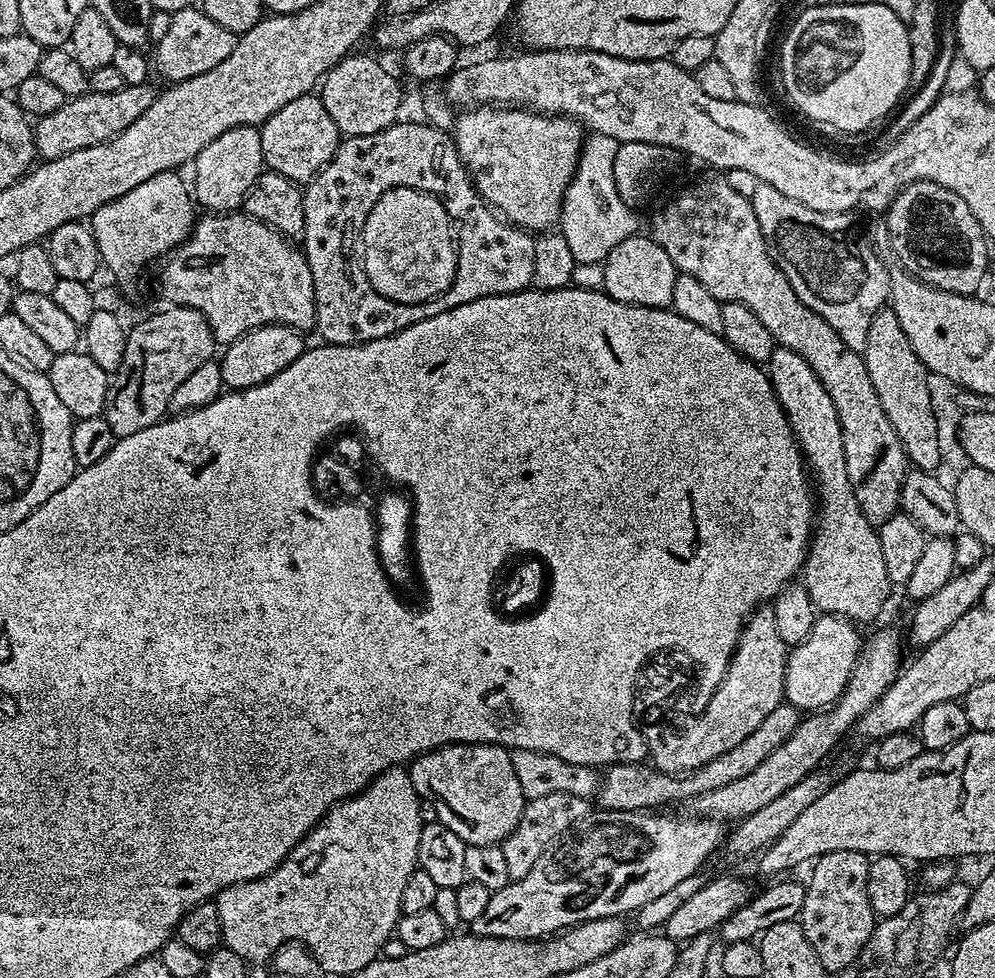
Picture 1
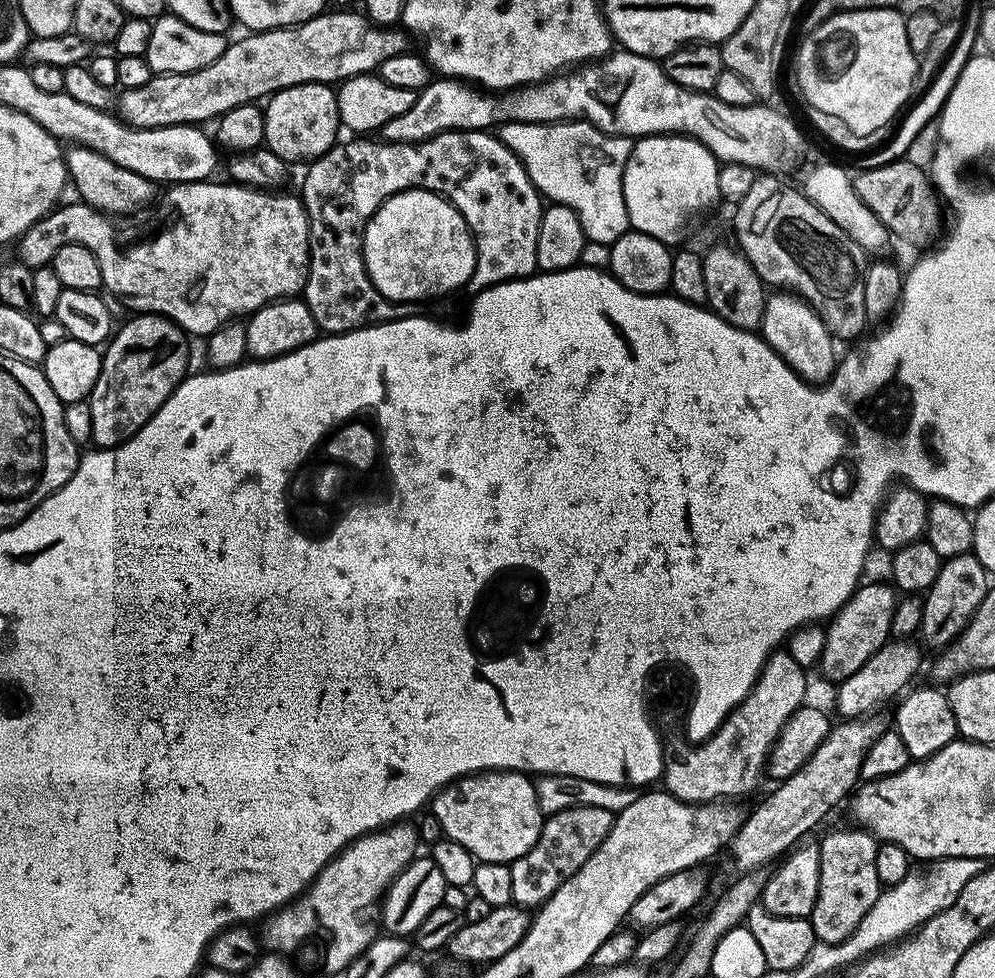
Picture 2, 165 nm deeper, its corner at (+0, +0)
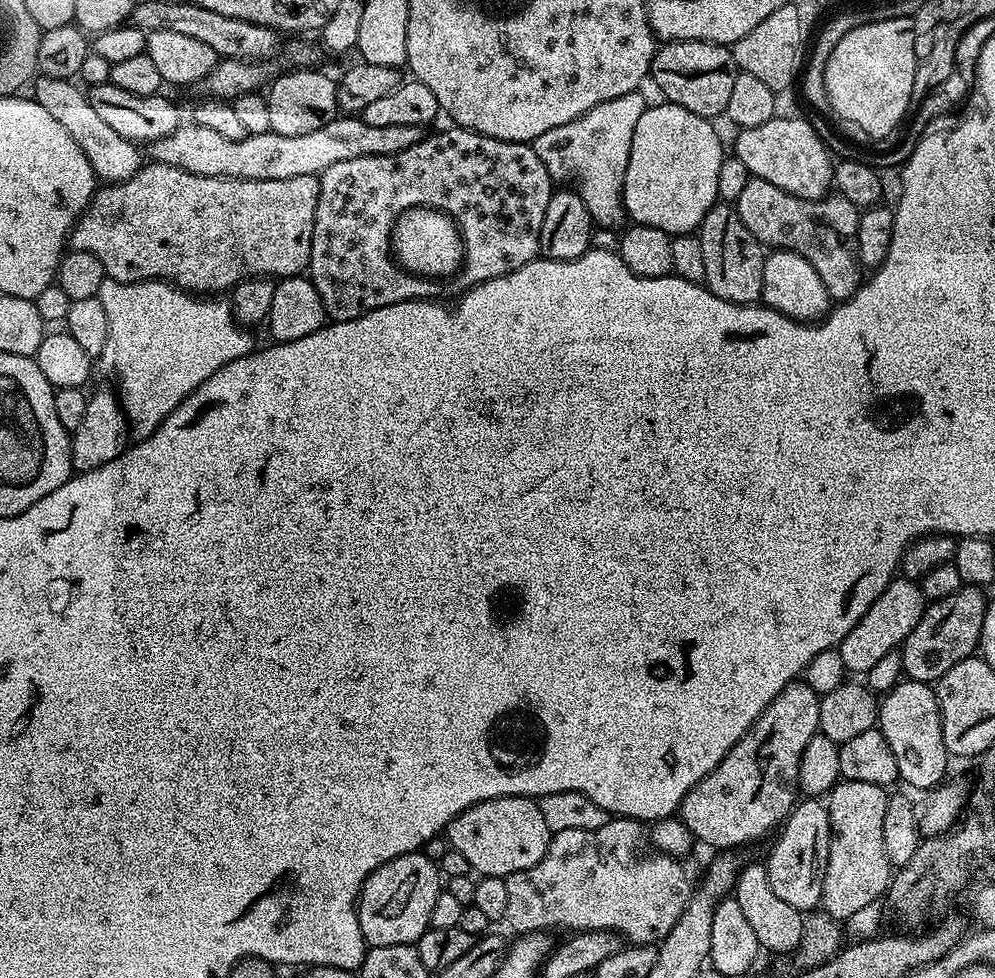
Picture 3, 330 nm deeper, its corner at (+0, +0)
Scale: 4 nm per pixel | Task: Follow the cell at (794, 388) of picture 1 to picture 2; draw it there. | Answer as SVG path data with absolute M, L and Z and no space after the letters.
M776 290L764 301L764 317L759 326L764 340L787 364L809 382L824 382L836 371L837 345L822 318L807 300L792 290Z

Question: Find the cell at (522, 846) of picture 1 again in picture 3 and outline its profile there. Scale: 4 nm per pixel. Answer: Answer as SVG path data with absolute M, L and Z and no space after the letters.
M629 816L609 819L608 824L606 826L598 826L598 830L562 830L561 832L554 832L551 833L548 849L542 858L542 862L506 877L507 901L504 920L506 924L513 928L513 933L516 934L548 932L553 930L552 928L569 928L567 931L572 934L606 930L607 932L615 932L617 936L623 938L628 944L659 945L661 940L665 940L668 937L670 930L674 930L678 918L682 918L682 914L688 905L688 900L692 897L694 891L693 885L688 885L687 870L680 864L683 863L677 857L668 855L667 852L653 851L650 847L650 836L646 831L645 825L639 820L632 820Z

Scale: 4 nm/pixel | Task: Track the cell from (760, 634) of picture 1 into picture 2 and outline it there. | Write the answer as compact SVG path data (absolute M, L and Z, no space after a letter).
M788 651L773 652L752 693L724 719L722 727L709 740L697 743L689 752L679 753L680 772L672 772L672 784L667 791L687 804L724 802L729 799L727 796L744 796L754 791L760 784L760 775L765 775L780 731L799 708L805 707L808 675Z

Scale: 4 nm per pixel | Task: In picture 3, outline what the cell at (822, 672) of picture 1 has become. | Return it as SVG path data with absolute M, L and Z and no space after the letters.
M892 579L886 591L874 602L874 606L870 606L870 610L862 614L858 626L854 626L854 630L850 630L850 634L846 634L846 638L839 644L845 669L849 673L867 674L870 666L875 666L885 654L897 651L910 634L910 630L918 626L925 607L926 601L917 581Z

